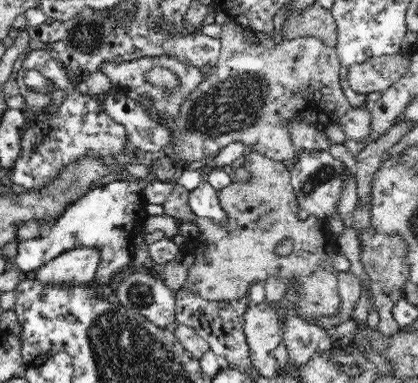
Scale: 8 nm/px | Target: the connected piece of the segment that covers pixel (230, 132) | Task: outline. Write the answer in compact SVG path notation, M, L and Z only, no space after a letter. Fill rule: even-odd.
M237 20L223 23L221 36L221 54L214 67L208 71L198 87L184 97L180 105L178 119L166 119L164 125L172 133L174 147L180 153L180 160L198 161L207 157L216 157L221 149L234 141L240 141L246 147L253 147L262 155L284 162L292 159L296 148L292 145L288 122L306 121L322 130L331 124L338 124L342 115L350 108L348 98L340 86L340 60L335 49L327 47L321 39L302 36L296 39L282 40L278 45L267 43L255 47L247 43Z

